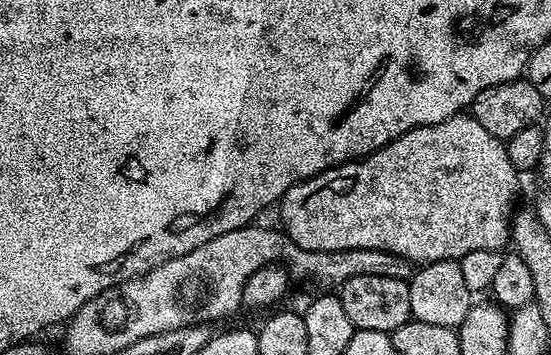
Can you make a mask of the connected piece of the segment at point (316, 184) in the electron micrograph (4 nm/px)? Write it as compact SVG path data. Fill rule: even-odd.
M459 114L444 122L436 122L432 126L420 126L400 134L392 142L388 142L380 150L362 157L361 160L350 160L335 168L324 170L296 186L292 186L282 195L281 231L290 237L291 242L309 252L331 252L332 250L384 250L388 254L396 254L409 260L411 265L421 266L440 262L441 260L461 260L464 254L472 254L472 250L502 250L510 244L510 217L516 211L514 199L518 196L518 173L508 159L508 150L500 138L488 134L480 122L472 114Z

